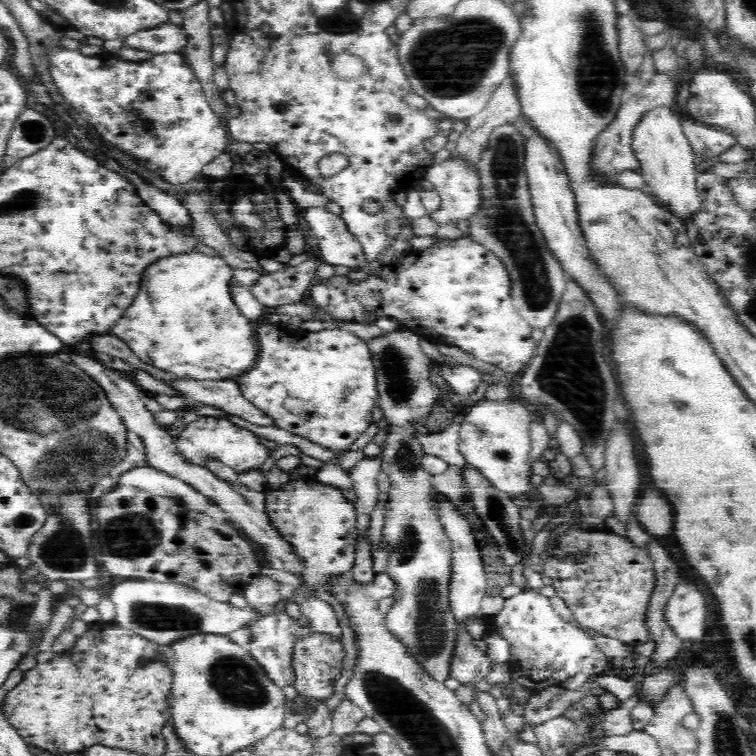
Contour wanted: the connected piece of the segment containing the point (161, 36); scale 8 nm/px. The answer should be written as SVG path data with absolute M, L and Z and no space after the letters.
M158 23L138 30L124 39L124 46L147 50L152 54L178 52L186 46L188 34L181 25Z

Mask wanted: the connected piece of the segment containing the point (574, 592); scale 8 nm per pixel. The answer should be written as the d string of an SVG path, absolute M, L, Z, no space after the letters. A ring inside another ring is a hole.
M579 528L562 533L554 546L553 554L540 556L540 573L572 610L577 622L623 644L635 647L648 642L645 622L654 588L654 565L648 552L612 532L586 533Z

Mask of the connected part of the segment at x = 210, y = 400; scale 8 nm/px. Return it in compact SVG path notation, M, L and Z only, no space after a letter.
M156 378L162 380L188 401L197 400L203 404L223 409L260 426L272 425L272 419L242 397L240 389L232 379L212 380L211 378Z

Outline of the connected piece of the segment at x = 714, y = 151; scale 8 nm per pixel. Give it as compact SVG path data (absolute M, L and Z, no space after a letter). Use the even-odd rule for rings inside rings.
M689 118L683 122L683 129L696 157L718 158L737 144L736 139L727 130L698 123Z

